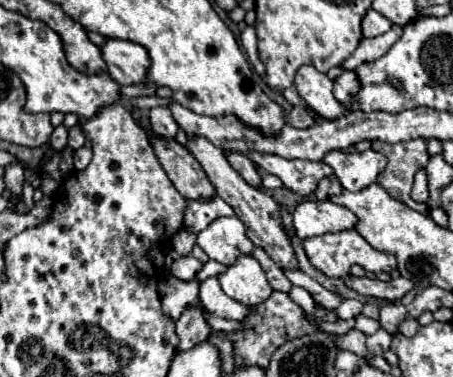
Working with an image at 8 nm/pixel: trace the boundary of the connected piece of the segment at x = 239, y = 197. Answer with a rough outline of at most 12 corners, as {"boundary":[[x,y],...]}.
{"boundary":[[205,137],[187,149],[217,195],[243,221],[247,237],[281,269],[297,257],[279,205],[231,169]]}

